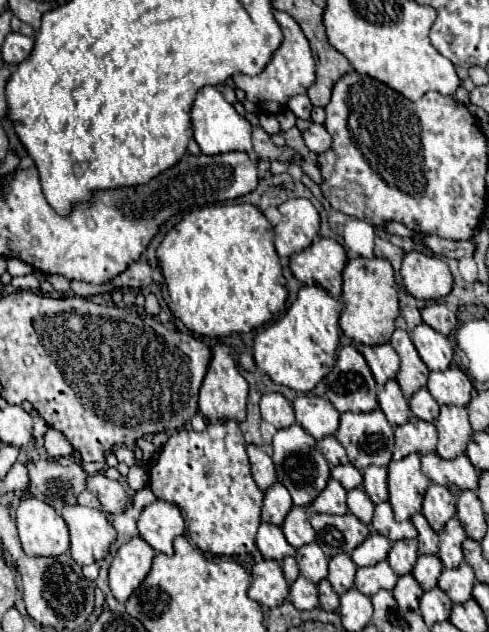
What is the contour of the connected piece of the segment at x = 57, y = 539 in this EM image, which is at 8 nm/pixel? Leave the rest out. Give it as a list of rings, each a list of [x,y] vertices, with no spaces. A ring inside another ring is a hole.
[[[36,497],[20,501],[16,525],[22,549],[30,557],[58,557],[70,547],[68,527],[60,513]]]

